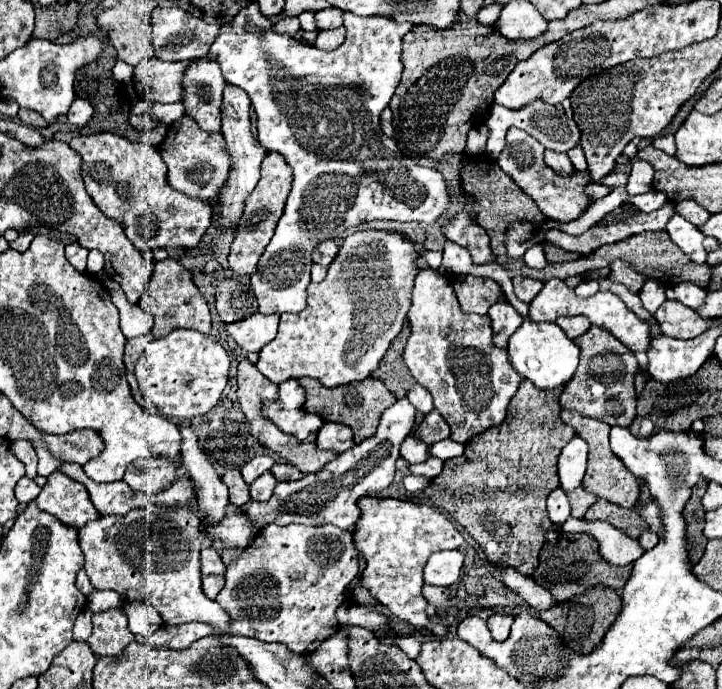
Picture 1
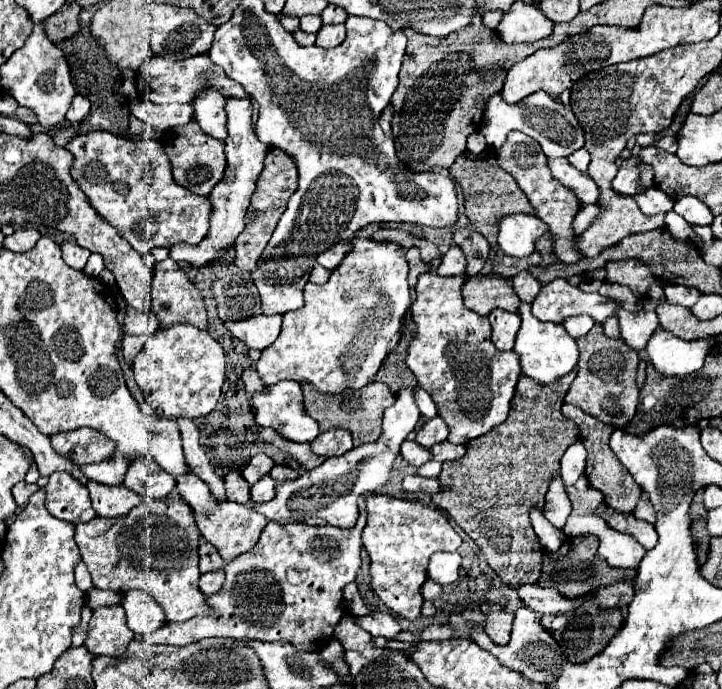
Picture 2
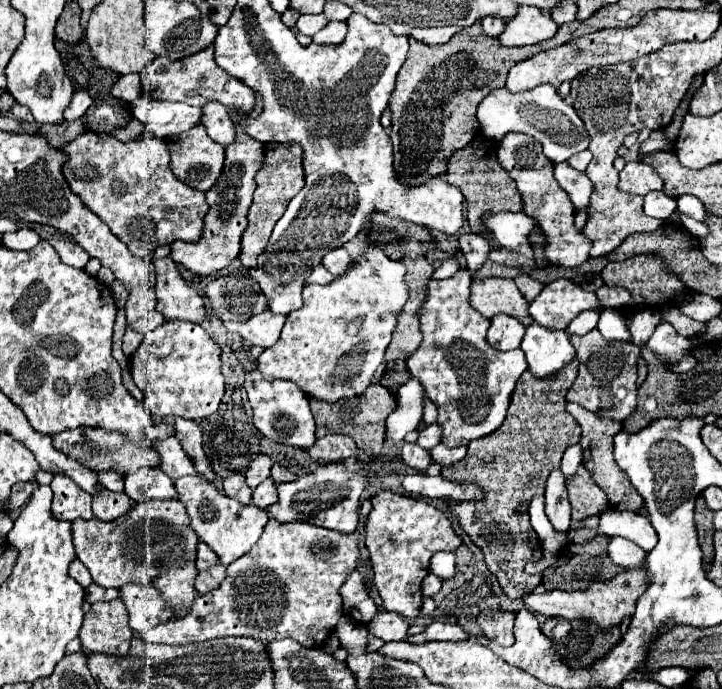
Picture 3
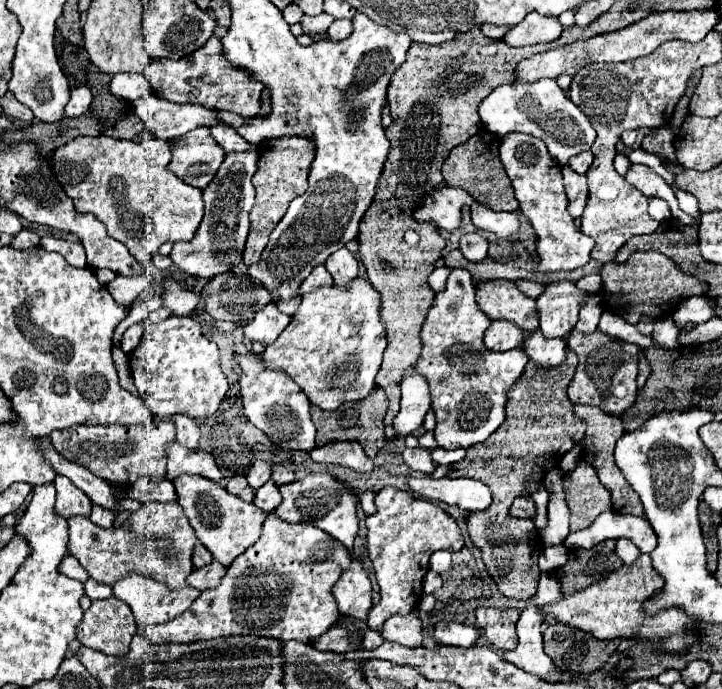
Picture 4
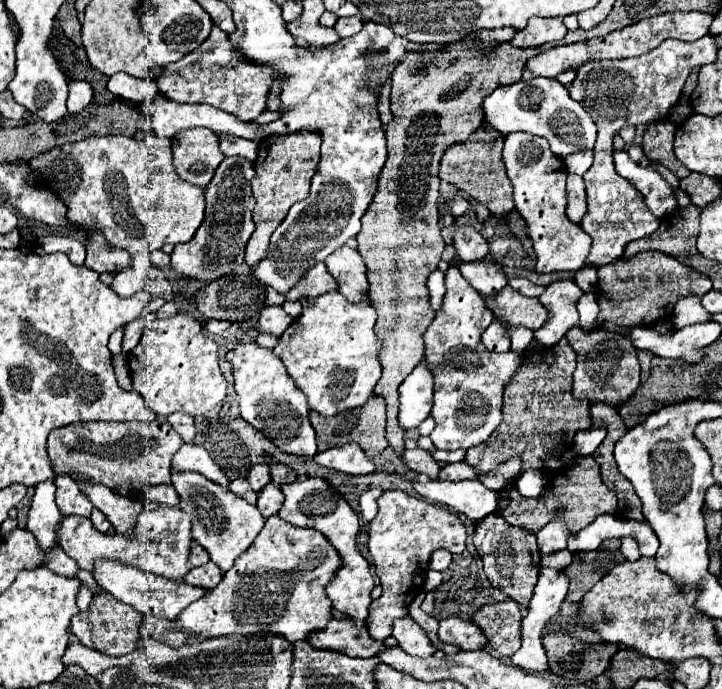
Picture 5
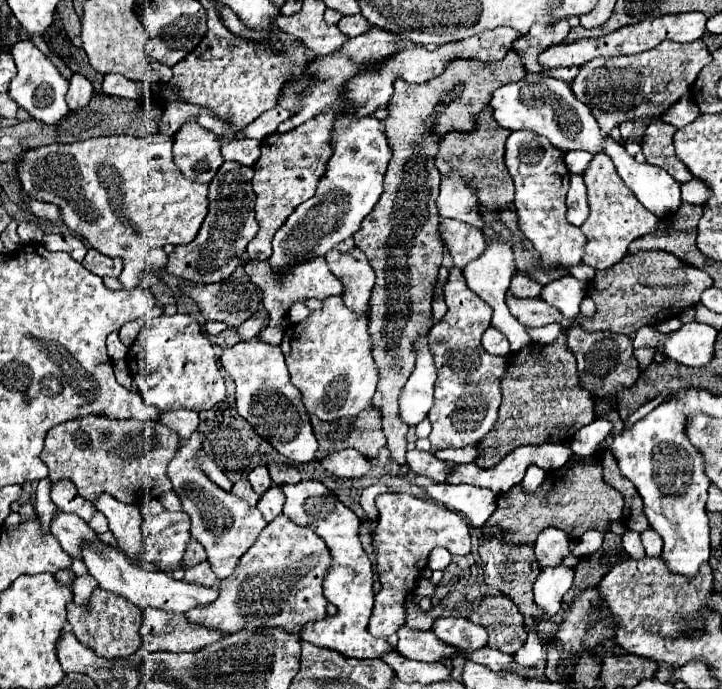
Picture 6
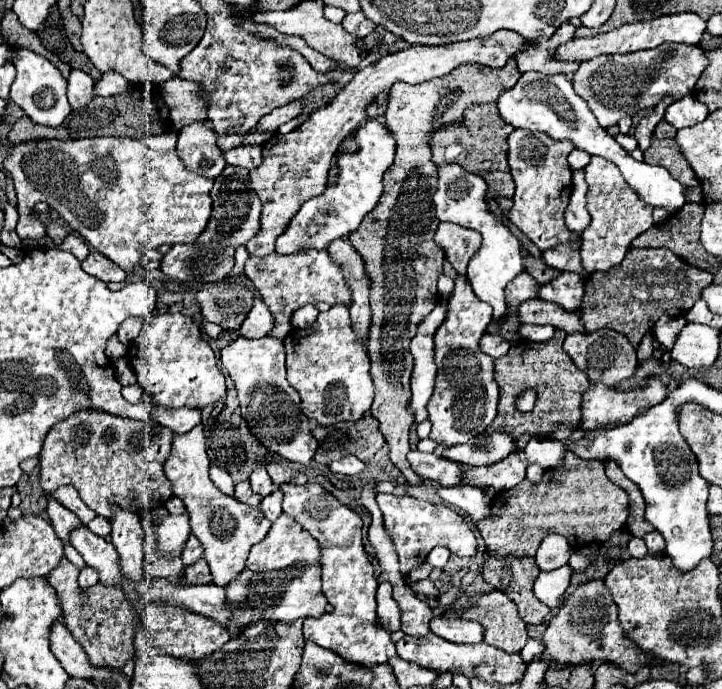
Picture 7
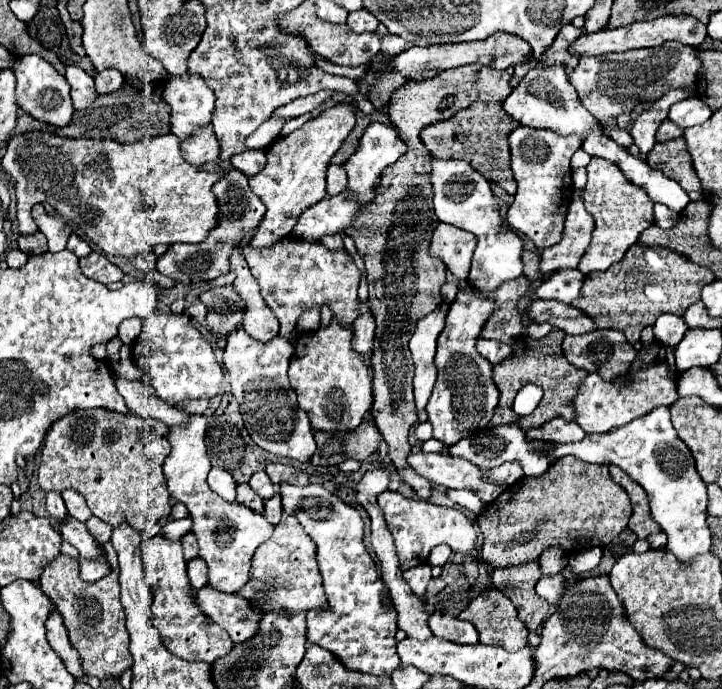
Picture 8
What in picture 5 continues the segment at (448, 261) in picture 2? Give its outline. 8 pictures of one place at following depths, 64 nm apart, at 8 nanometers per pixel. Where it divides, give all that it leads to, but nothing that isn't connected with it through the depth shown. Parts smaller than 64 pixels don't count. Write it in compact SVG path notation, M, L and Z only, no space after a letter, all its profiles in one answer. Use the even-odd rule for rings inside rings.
M434 270L428 278L428 290L430 290L430 298L432 298L432 308L438 310L442 296L444 296L444 272L442 270Z

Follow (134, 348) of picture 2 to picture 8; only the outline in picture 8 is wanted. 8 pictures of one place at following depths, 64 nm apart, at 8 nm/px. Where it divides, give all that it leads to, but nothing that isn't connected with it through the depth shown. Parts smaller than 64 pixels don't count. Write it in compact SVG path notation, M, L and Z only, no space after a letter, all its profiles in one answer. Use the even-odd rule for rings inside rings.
M128 318L128 320L124 320L122 324L120 324L120 328L118 328L118 338L122 340L122 344L132 344L136 338L138 338L138 334L140 334L140 318Z

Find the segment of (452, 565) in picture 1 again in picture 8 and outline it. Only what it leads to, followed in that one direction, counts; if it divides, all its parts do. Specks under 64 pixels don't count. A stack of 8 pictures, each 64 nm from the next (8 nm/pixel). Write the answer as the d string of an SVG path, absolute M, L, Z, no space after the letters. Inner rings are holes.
M440 544L440 546L436 546L432 552L430 552L430 558L428 558L428 564L430 566L444 566L446 564L446 560L448 560L448 556L450 556L450 546L446 546L446 544Z

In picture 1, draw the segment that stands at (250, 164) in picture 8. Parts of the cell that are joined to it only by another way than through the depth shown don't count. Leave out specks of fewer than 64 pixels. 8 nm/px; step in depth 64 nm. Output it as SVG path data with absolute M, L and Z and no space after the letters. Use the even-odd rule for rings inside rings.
M204 56L192 62L192 70L184 74L186 114L190 114L202 130L220 132L220 104L226 80L220 74L216 60Z

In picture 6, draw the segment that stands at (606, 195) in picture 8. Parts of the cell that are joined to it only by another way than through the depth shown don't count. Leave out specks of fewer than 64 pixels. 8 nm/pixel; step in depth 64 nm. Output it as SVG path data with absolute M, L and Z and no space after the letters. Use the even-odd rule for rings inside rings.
M604 152L592 158L582 176L588 188L588 206L590 206L590 216L580 226L588 238L582 262L596 270L606 270L626 256L628 244L632 240L650 234L658 226L658 218L652 216L648 210L644 210L640 200L632 194L632 190L628 190L624 180L618 176L612 160Z

